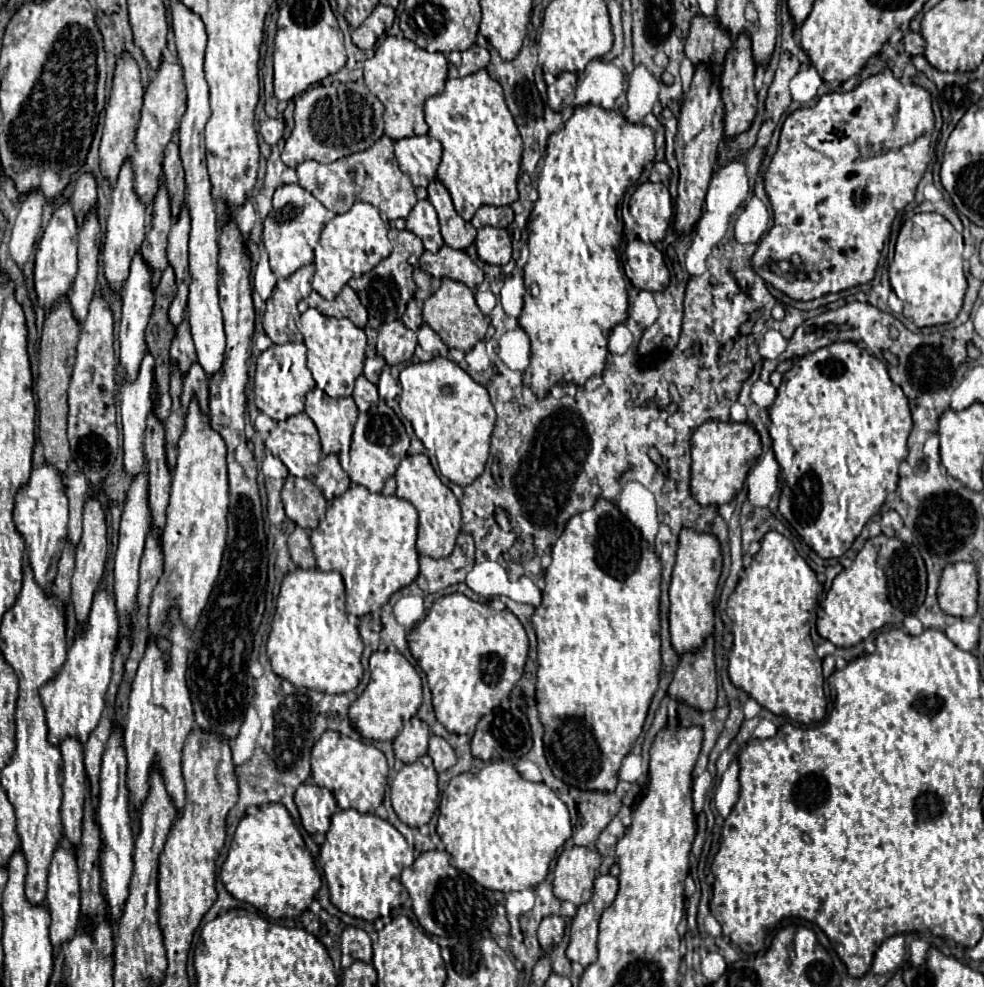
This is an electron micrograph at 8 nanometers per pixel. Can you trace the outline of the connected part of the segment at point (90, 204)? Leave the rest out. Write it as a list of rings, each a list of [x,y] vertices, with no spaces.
[[[81,174],[73,192],[73,210],[75,210],[75,218],[79,222],[79,228],[83,226],[89,210],[95,208],[95,200],[97,200],[97,184],[95,178],[91,174]]]

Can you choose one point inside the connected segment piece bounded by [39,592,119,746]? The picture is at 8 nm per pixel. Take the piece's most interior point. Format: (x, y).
(73, 702)

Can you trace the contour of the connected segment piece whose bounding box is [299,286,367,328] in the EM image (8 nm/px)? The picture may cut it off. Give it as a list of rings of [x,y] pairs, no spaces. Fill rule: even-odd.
[[[345,286],[345,288],[335,296],[333,302],[325,300],[325,298],[319,296],[317,292],[311,292],[307,298],[303,298],[303,300],[299,302],[299,312],[305,312],[307,308],[315,308],[315,310],[319,310],[319,312],[325,314],[325,316],[349,318],[349,320],[351,320],[355,326],[359,326],[359,328],[365,328],[365,324],[367,324],[367,310],[365,310],[365,306],[363,306],[359,298],[357,298],[357,294],[355,294],[349,286]]]

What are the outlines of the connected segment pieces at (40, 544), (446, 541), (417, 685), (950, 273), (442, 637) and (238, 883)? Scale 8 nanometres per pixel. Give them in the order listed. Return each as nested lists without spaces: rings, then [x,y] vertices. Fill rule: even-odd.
[[[43,464],[41,468],[31,470],[27,486],[17,492],[13,522],[17,526],[17,532],[25,540],[27,564],[35,574],[35,582],[39,582],[39,586],[43,586],[43,590],[51,594],[51,586],[57,574],[59,554],[67,544],[67,496],[63,492],[61,476],[51,464]]]
[[[425,454],[407,456],[401,460],[397,474],[397,490],[395,496],[411,502],[419,514],[419,534],[417,534],[417,550],[423,556],[445,558],[451,554],[455,546],[455,538],[461,528],[461,510],[453,492],[439,480],[429,458]]]
[[[373,652],[369,660],[371,680],[363,694],[351,704],[349,718],[351,724],[357,728],[357,732],[365,740],[393,740],[399,730],[403,730],[403,724],[417,714],[417,708],[421,706],[423,692],[421,692],[421,678],[417,670],[403,658],[399,652]]]
[[[915,214],[901,226],[895,258],[888,269],[889,282],[897,298],[903,302],[903,316],[911,318],[915,326],[949,324],[957,318],[967,290],[961,254],[963,236],[941,214]]]
[[[459,592],[439,598],[431,606],[425,620],[407,634],[407,642],[412,656],[427,675],[437,720],[447,728],[447,732],[467,734],[467,736],[475,732],[475,724],[485,714],[489,714],[509,696],[513,686],[523,676],[523,666],[527,662],[527,652],[529,652],[529,640],[525,628],[521,626],[515,614],[511,614],[509,610],[497,612],[489,604],[475,602]]]
[[[265,804],[255,816],[245,816],[239,822],[221,868],[221,882],[231,896],[255,906],[271,920],[297,918],[321,888],[313,858],[283,804]]]

